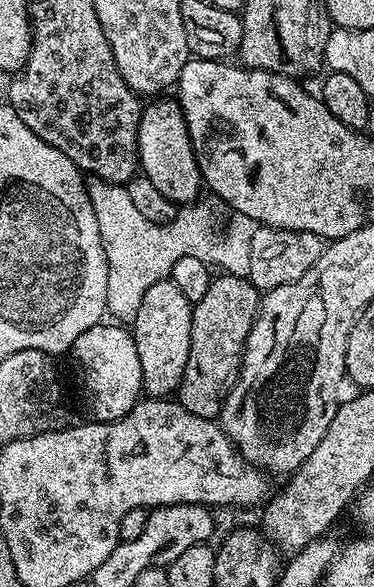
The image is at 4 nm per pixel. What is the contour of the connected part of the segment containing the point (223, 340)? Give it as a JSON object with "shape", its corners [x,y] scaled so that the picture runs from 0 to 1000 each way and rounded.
{"shape":[[[588,465],[570,474],[561,492],[551,492],[551,501],[540,504],[540,513],[529,513],[516,521],[508,554],[508,608],[497,608],[497,629],[487,635],[476,685],[497,697],[508,697],[519,710],[578,714],[586,709],[610,675],[610,664],[628,652],[631,635],[642,630],[642,615],[652,610],[652,589],[674,559],[674,549],[684,545],[698,508],[701,497],[663,474]]]}

